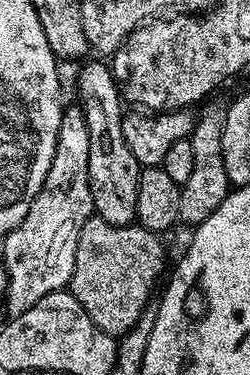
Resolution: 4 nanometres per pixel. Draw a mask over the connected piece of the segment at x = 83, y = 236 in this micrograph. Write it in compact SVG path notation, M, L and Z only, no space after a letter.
M94 220L78 226L79 238L69 290L80 305L78 308L97 329L120 335L134 327L135 320L143 313L143 304L151 297L155 280L163 273L163 245L154 232Z

